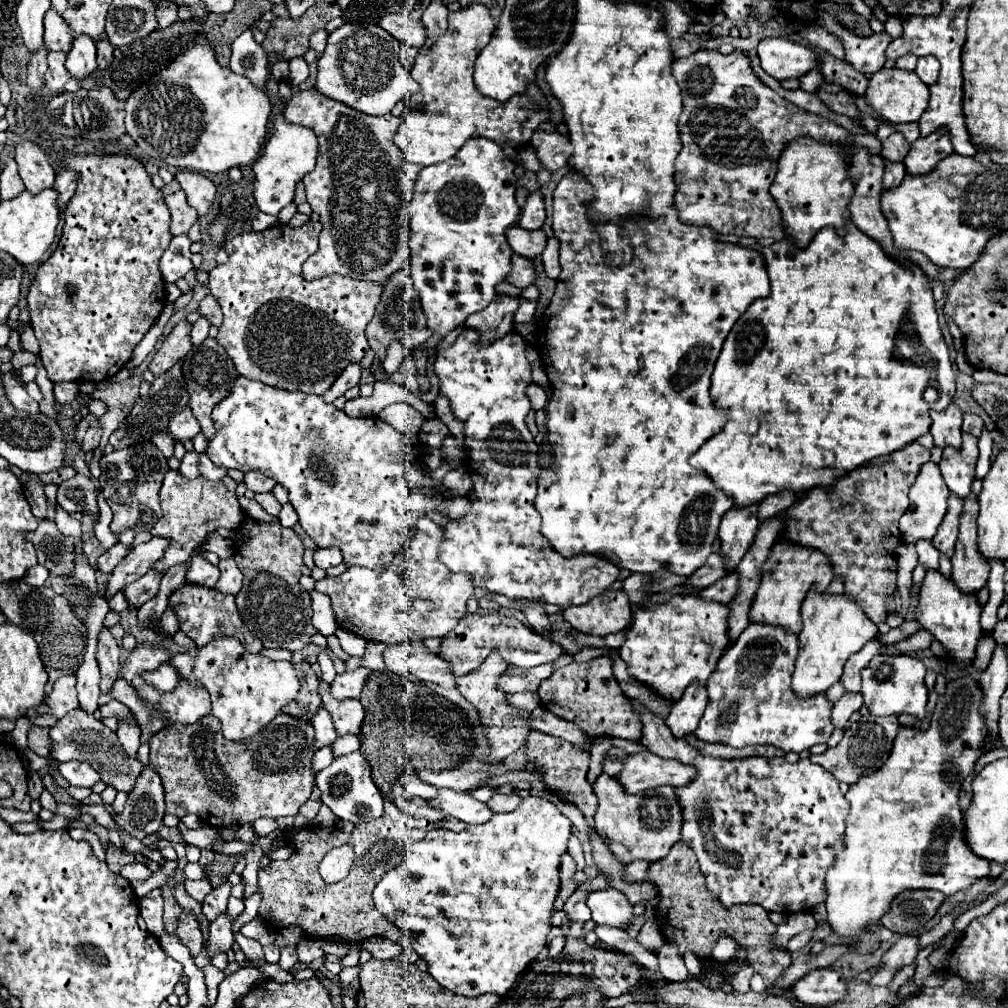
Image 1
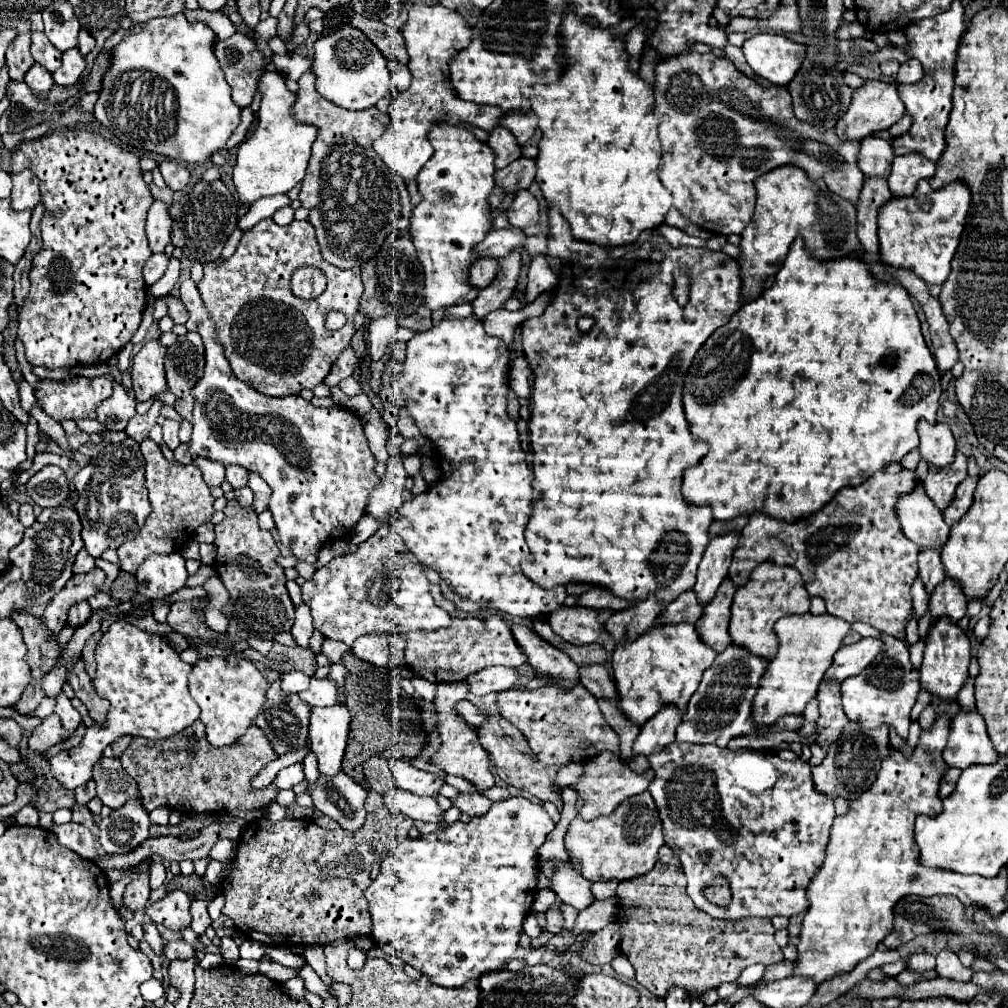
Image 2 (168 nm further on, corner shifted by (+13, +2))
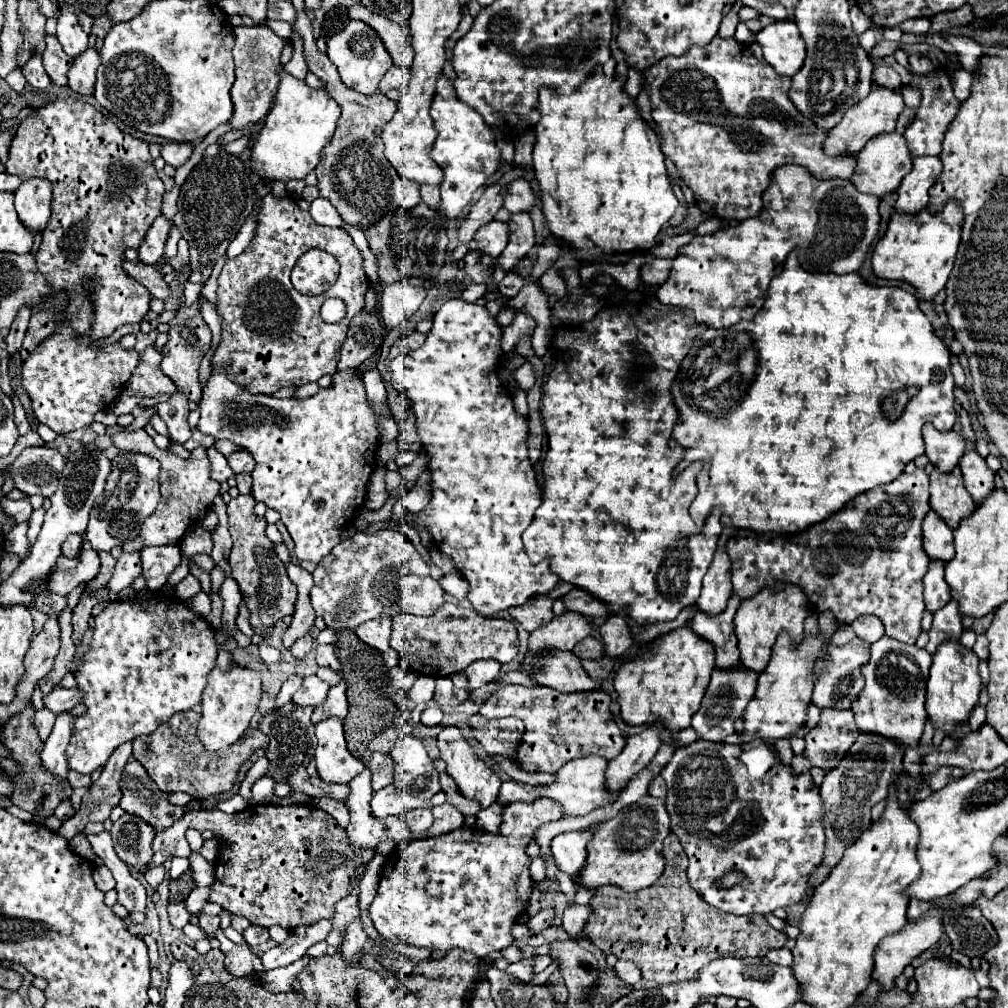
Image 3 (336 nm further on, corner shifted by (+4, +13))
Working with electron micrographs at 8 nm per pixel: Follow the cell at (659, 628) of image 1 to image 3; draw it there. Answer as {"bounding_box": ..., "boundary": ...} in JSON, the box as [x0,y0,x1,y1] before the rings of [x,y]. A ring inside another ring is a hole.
{"bounding_box":[614,626,714,732],"boundary":[[[682,626],[654,638],[636,654],[634,660],[624,660],[614,674],[622,720],[630,726],[650,726],[652,722],[662,720],[674,732],[688,728],[690,718],[698,710],[710,682],[712,668],[714,646],[696,636],[690,626]]]}

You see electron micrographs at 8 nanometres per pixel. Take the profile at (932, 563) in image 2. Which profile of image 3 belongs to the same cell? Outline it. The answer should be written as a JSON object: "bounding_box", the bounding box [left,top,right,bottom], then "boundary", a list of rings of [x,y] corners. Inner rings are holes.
{"bounding_box":[924,560,950,612],"boundary":[[[932,560],[924,576],[924,600],[930,612],[936,612],[950,600],[950,586],[944,580],[944,562]]]}

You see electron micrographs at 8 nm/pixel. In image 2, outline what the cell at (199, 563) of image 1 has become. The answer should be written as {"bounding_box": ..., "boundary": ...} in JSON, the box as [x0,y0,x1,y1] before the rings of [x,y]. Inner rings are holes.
{"bounding_box":[135,553,187,599],"boundary":[[[179,553],[147,557],[135,573],[137,591],[147,599],[163,599],[179,591],[187,581],[185,559]]]}

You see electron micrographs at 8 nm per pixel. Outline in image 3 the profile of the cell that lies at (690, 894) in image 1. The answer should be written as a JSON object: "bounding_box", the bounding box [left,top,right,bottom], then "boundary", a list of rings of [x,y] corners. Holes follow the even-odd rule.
{"bounding_box":[584,834,782,984],"boundary":[[[668,834],[668,838],[664,840],[664,860],[666,860],[666,868],[662,872],[662,876],[644,890],[638,892],[624,892],[622,888],[616,886],[600,886],[594,894],[594,898],[590,900],[590,906],[594,908],[592,916],[588,918],[586,926],[584,926],[584,934],[606,954],[614,954],[616,958],[624,958],[624,960],[632,960],[642,968],[642,978],[652,980],[656,984],[680,984],[680,982],[690,982],[698,978],[698,972],[708,966],[712,960],[718,958],[746,958],[746,956],[766,956],[766,952],[770,948],[780,948],[782,944],[782,934],[778,930],[772,930],[770,926],[766,926],[766,918],[758,918],[758,916],[734,916],[734,914],[724,914],[722,910],[716,910],[714,906],[708,906],[708,902],[704,902],[696,890],[690,886],[688,878],[686,878],[686,868],[688,868],[688,856],[682,850],[682,844],[678,842],[678,838],[674,834]],[[752,934],[758,934],[756,938],[768,940],[766,944],[756,944],[750,942],[754,940]]]}

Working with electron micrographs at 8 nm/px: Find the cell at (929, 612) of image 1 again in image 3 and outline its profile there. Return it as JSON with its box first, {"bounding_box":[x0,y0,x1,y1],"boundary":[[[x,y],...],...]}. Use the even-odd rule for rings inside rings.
{"bounding_box":[926,640,982,734],"boundary":[[[958,640],[944,642],[932,656],[930,678],[928,678],[926,712],[928,712],[928,718],[934,722],[934,726],[950,734],[956,724],[966,722],[972,708],[978,702],[980,684],[982,682],[978,676],[978,656],[970,648],[962,646]]]}

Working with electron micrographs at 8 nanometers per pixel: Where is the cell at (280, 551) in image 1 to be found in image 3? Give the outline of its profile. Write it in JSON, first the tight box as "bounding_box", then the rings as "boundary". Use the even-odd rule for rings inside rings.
{"bounding_box":[228,496,296,634],"boundary":[[[236,496],[228,504],[228,524],[230,524],[230,536],[232,536],[232,550],[230,550],[230,568],[234,580],[240,584],[244,604],[250,610],[250,624],[256,634],[260,634],[260,628],[276,624],[280,618],[294,614],[296,608],[296,586],[290,582],[286,574],[286,566],[276,556],[274,544],[266,538],[264,530],[268,526],[264,516],[254,514],[254,498],[248,496]]]}

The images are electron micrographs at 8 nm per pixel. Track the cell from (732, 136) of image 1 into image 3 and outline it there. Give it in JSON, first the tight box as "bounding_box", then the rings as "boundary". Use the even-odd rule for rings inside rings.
{"bounding_box":[644,36,856,222],"boundary":[[[716,36],[704,48],[692,46],[686,56],[666,56],[650,66],[644,76],[646,84],[650,86],[652,118],[658,124],[660,136],[668,140],[668,144],[660,144],[662,154],[676,164],[686,186],[694,192],[696,204],[708,216],[728,222],[742,222],[760,214],[762,192],[770,182],[770,174],[774,168],[784,164],[800,164],[816,178],[852,178],[856,170],[854,154],[828,156],[824,152],[822,144],[830,130],[816,126],[798,112],[788,98],[792,80],[776,74],[768,62],[754,58],[752,50],[734,38],[724,40]]]}

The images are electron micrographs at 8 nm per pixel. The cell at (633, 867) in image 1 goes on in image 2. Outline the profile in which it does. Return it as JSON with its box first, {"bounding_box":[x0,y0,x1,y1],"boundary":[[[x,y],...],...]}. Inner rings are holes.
{"bounding_box":[591,881,617,901],"boundary":[[[599,881],[599,883],[593,883],[591,885],[591,893],[593,893],[593,899],[597,901],[603,901],[603,899],[611,899],[615,895],[615,889],[617,889],[617,881]]]}

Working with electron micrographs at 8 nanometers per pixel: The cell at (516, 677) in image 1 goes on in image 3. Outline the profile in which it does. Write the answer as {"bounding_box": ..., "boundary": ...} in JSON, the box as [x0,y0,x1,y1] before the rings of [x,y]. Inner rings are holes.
{"bounding_box":[464,658,502,690],"boundary":[[[488,658],[488,660],[476,660],[476,662],[472,662],[468,666],[468,670],[464,670],[464,674],[470,680],[470,690],[474,690],[474,688],[480,688],[480,686],[492,682],[494,678],[498,678],[500,670],[502,670],[502,664],[496,662],[496,660],[492,660],[492,658]]]}

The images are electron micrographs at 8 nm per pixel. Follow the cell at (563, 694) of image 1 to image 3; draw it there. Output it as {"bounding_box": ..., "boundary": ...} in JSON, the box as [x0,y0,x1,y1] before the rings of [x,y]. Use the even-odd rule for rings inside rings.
{"bounding_box":[480,684,626,772],"boundary":[[[506,684],[496,690],[480,708],[484,718],[516,716],[524,720],[526,734],[520,750],[512,754],[512,760],[526,772],[558,772],[566,762],[590,754],[612,760],[626,744],[622,730],[618,728],[610,712],[610,694],[604,690],[562,694],[548,686],[518,686]]]}

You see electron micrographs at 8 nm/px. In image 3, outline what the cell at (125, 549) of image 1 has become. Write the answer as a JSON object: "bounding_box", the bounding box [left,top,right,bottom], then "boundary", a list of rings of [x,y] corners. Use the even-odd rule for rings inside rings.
{"bounding_box":[64,534,82,558],"boundary":[[[72,534],[68,536],[66,544],[64,544],[64,556],[68,558],[78,558],[82,552],[82,536],[80,534]]]}

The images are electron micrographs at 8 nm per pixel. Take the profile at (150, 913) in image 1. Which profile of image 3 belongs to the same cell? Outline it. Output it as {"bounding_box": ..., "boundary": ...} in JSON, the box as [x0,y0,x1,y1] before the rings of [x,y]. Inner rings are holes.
{"bounding_box":[150,804,374,930],"boundary":[[[252,804],[244,812],[224,814],[220,810],[198,810],[186,812],[172,828],[158,832],[152,842],[150,868],[162,865],[169,856],[188,857],[191,853],[185,839],[186,828],[200,832],[212,830],[220,838],[220,854],[216,858],[216,882],[212,884],[210,900],[220,904],[232,914],[240,914],[254,926],[270,928],[274,924],[290,930],[302,924],[314,924],[324,918],[334,918],[334,908],[340,898],[350,894],[350,884],[356,878],[358,868],[366,866],[374,858],[374,848],[354,850],[344,828],[336,824],[330,814],[310,804],[304,806],[274,806],[274,804]]]}

